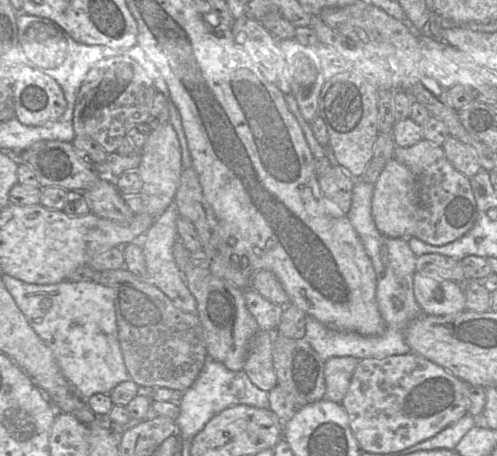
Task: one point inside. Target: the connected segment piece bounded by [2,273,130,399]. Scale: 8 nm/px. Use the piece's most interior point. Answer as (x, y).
(77, 320)

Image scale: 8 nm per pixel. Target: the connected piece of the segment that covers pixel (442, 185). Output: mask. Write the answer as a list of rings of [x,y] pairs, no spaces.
[[[422,139],[410,147],[396,146],[394,158],[407,166],[417,180],[418,219],[414,237],[434,246],[442,246],[472,229],[478,210],[470,179],[453,167],[441,146]]]

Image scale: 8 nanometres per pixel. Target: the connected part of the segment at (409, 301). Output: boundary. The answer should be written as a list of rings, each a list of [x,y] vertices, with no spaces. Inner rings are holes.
[[[361,178],[356,179],[352,191],[351,208],[347,216],[373,264],[377,277],[376,300],[385,323],[385,330],[377,336],[366,336],[329,328],[315,318],[307,316],[304,338],[324,361],[333,357],[350,356],[360,360],[411,353],[412,350],[405,339],[405,332],[411,322],[425,314],[417,303],[413,290],[417,256],[410,248],[407,238],[391,238],[377,229],[372,216],[374,189],[374,184]]]

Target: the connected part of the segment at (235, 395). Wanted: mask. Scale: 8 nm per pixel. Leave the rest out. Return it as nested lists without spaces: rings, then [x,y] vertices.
[[[207,358],[193,385],[181,393],[179,415],[176,418],[181,440],[191,440],[219,412],[235,405],[269,408],[268,392],[255,386],[243,370],[233,371],[221,362]]]

